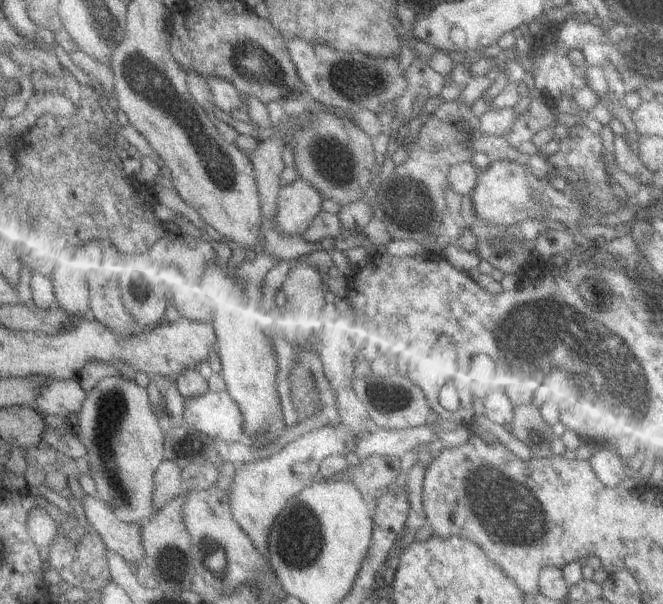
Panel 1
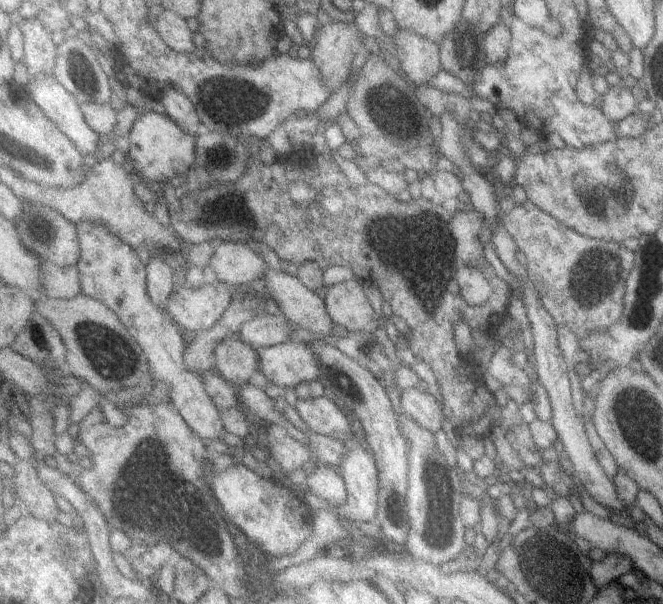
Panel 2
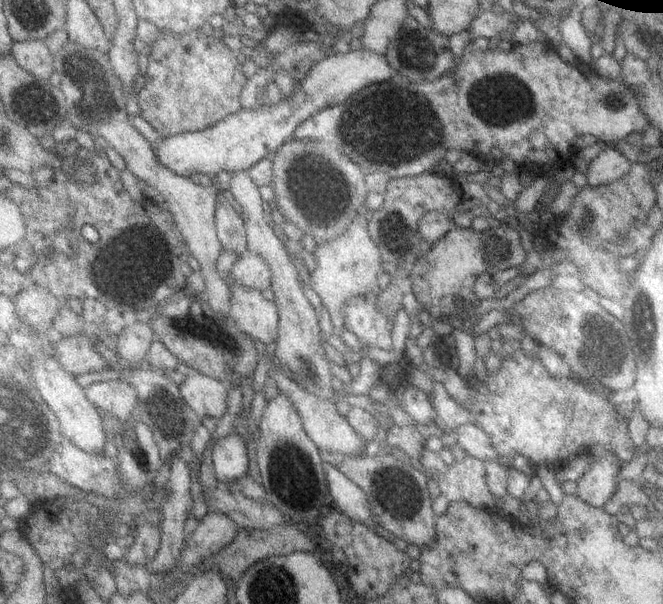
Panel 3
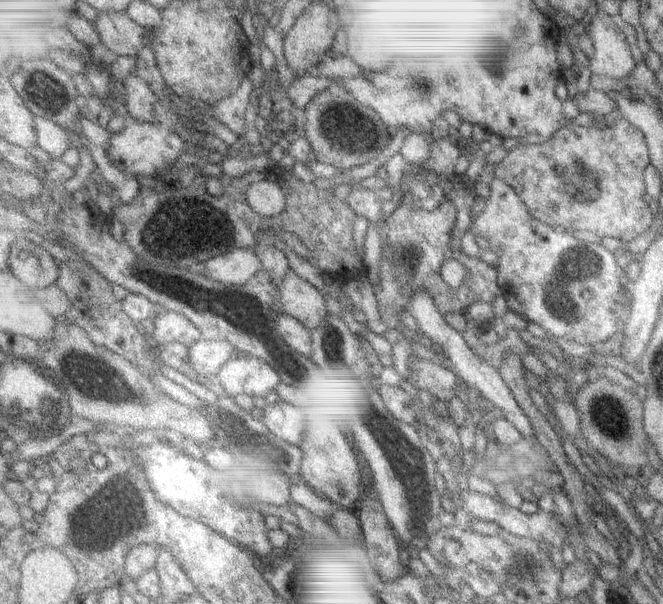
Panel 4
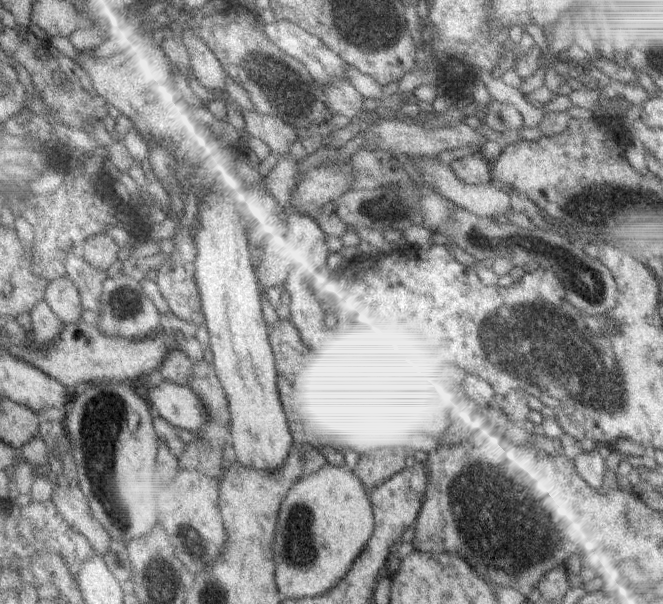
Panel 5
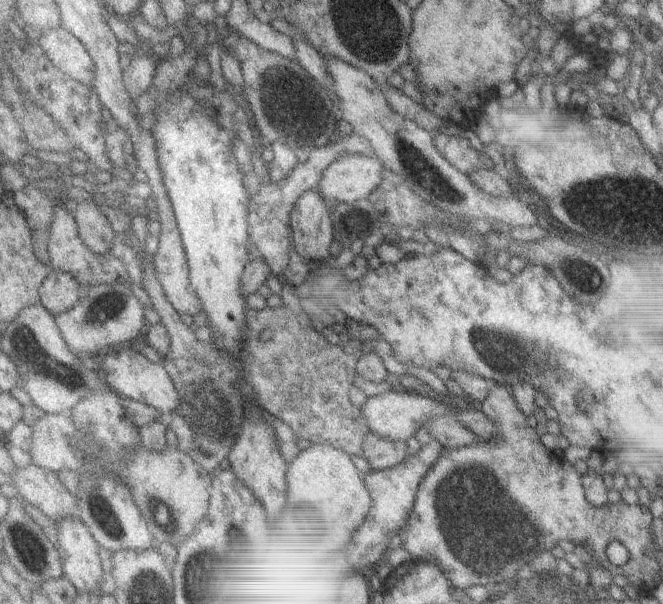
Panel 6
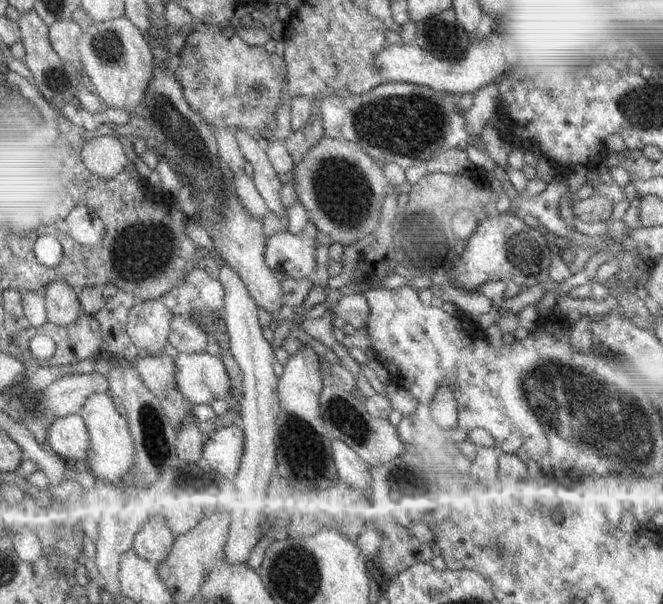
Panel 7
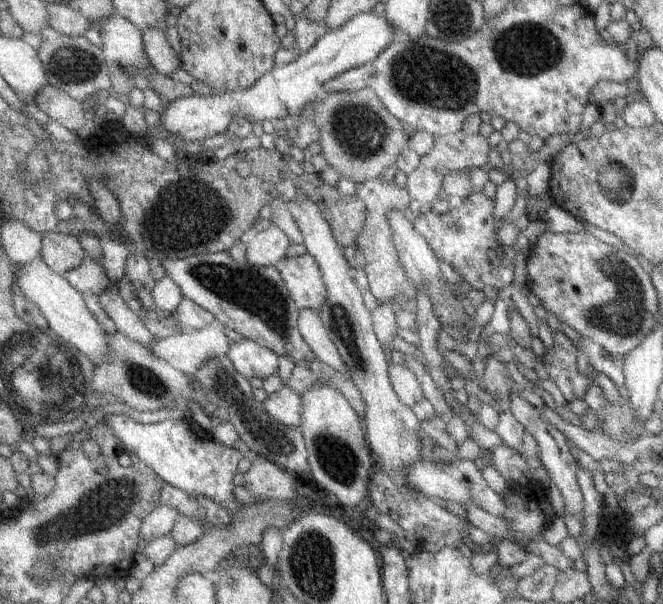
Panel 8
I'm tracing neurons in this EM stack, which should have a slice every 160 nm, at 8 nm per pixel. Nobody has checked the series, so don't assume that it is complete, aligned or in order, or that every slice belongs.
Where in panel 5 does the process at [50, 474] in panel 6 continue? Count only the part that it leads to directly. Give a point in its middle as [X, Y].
[76, 508]

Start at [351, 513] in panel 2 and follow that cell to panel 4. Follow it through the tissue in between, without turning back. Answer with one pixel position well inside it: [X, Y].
[330, 467]

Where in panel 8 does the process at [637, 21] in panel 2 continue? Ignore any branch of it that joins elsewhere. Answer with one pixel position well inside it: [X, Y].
[661, 82]

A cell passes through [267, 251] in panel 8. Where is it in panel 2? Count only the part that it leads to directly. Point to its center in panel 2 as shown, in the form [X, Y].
[233, 263]

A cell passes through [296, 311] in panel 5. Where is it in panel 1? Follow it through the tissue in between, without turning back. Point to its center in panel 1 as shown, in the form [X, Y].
[336, 353]

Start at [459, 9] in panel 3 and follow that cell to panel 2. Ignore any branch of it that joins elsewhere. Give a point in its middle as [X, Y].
[483, 5]

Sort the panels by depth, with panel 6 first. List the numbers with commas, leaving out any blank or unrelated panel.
6, 5, 1, 7, 3, 8, 4, 2

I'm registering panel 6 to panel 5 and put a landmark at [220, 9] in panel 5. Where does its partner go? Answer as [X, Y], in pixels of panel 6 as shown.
[225, 15]

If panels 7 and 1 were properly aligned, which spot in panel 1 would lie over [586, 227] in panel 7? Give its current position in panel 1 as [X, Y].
[580, 177]

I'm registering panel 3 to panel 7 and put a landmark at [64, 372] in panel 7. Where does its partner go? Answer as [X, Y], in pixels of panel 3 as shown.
[41, 389]

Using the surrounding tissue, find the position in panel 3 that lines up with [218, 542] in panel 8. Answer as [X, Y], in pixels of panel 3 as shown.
[188, 587]

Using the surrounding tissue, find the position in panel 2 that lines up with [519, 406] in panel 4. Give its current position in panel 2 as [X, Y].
[538, 405]

